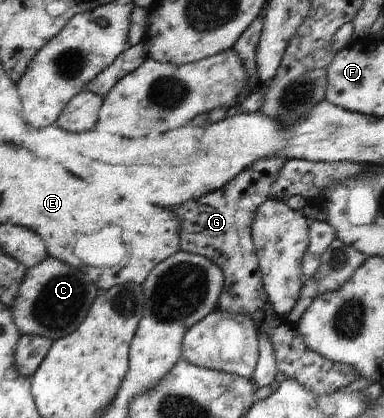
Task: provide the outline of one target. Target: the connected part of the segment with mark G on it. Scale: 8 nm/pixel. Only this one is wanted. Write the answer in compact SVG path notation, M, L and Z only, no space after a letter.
M278 157L260 159L220 190L173 206L170 210L179 222L180 251L205 256L224 273L225 285L218 307L229 313L241 313L252 318L258 334L263 333L269 338L277 369L283 372L287 379L294 379L315 395L330 394L354 382L357 379L356 372L344 363L332 362L310 350L295 325L278 322L279 318L275 318L274 310L265 298L262 273L252 242L250 227L254 215L258 207L271 197L272 183L285 161Z

